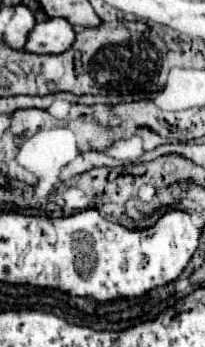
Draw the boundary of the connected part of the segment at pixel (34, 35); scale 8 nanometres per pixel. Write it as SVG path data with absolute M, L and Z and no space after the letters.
M47 19L29 31L25 53L63 53L73 45L75 31L67 19Z

